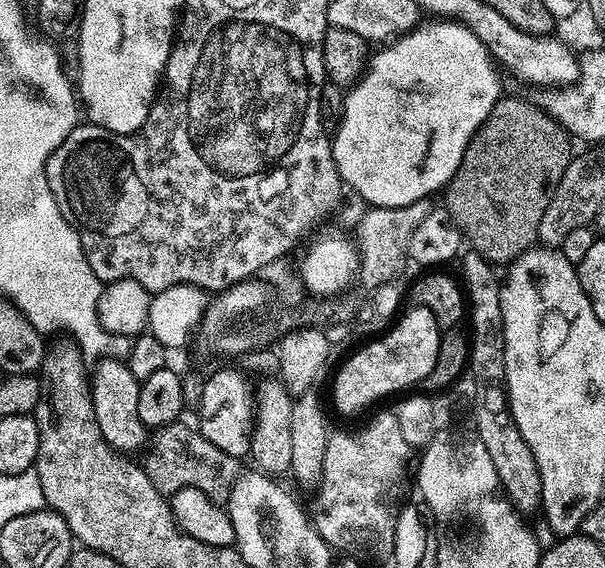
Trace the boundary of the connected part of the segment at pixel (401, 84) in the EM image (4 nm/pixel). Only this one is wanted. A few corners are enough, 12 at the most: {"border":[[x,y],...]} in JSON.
{"border":[[422,22],[368,56],[342,184],[402,207],[453,180],[502,98],[488,48]]}

